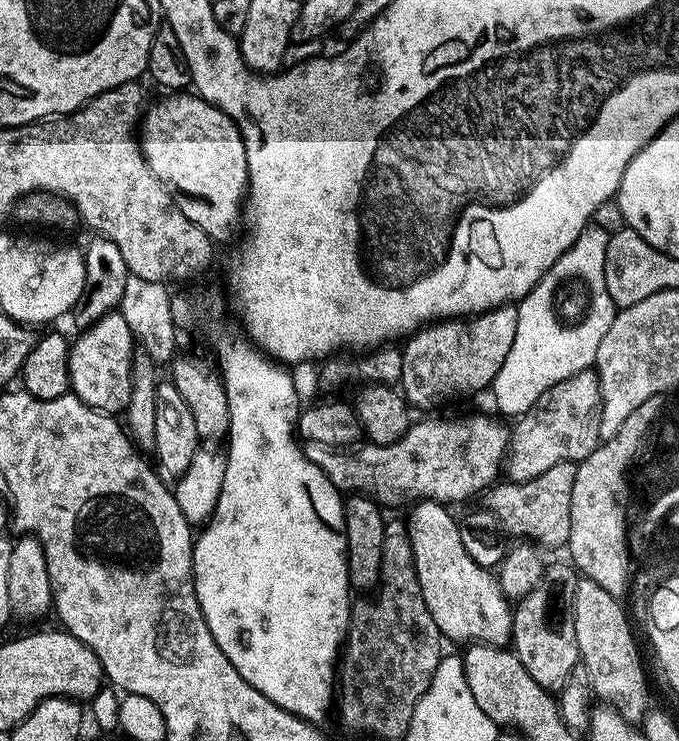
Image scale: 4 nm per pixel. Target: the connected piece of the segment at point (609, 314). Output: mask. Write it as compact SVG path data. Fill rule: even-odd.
M589 226L562 258L550 266L542 279L518 304L518 334L502 370L490 385L490 393L505 417L523 416L550 386L591 369L596 363L598 346L610 330L617 314L616 303L606 290L606 246L609 234L597 226ZM580 292L584 300L572 300Z

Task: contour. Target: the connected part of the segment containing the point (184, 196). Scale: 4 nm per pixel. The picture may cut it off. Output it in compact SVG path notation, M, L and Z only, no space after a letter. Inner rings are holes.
M168 94L165 100L149 107L143 113L138 128L140 149L144 152L150 170L174 194L176 204L214 242L228 240L236 232L236 224L242 220L242 205L248 190L246 146L236 123L225 112L218 110L195 94Z

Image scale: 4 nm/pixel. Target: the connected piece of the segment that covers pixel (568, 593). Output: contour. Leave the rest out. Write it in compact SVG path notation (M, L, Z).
M549 563L542 581L513 609L512 650L527 673L551 692L560 690L580 661L577 634L573 626L574 584L577 579L578 574L571 563Z

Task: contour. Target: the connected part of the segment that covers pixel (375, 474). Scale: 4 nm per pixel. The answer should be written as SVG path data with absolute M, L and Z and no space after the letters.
M472 416L468 421L417 419L393 445L364 442L359 446L331 448L310 440L303 449L306 458L314 462L341 493L357 492L384 506L413 498L453 506L480 491L481 495L499 477L496 476L499 472L501 475L508 454L510 428L500 420L492 416Z

